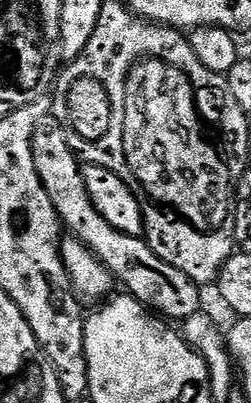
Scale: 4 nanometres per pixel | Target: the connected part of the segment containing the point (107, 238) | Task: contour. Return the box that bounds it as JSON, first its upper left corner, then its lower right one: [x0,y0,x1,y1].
[34,117,201,321]

